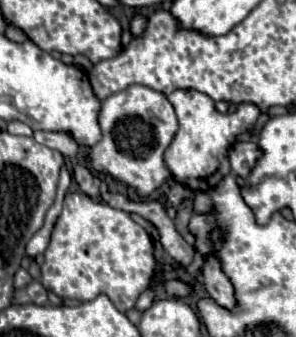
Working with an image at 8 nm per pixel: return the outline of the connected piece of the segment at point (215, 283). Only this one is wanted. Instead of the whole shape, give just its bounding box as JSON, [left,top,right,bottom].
[203,257,237,311]

